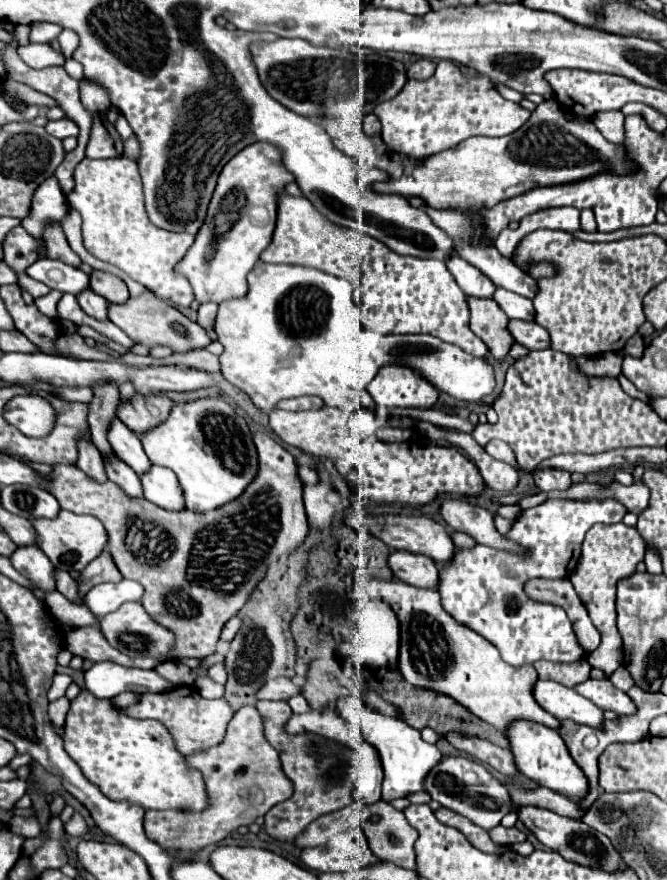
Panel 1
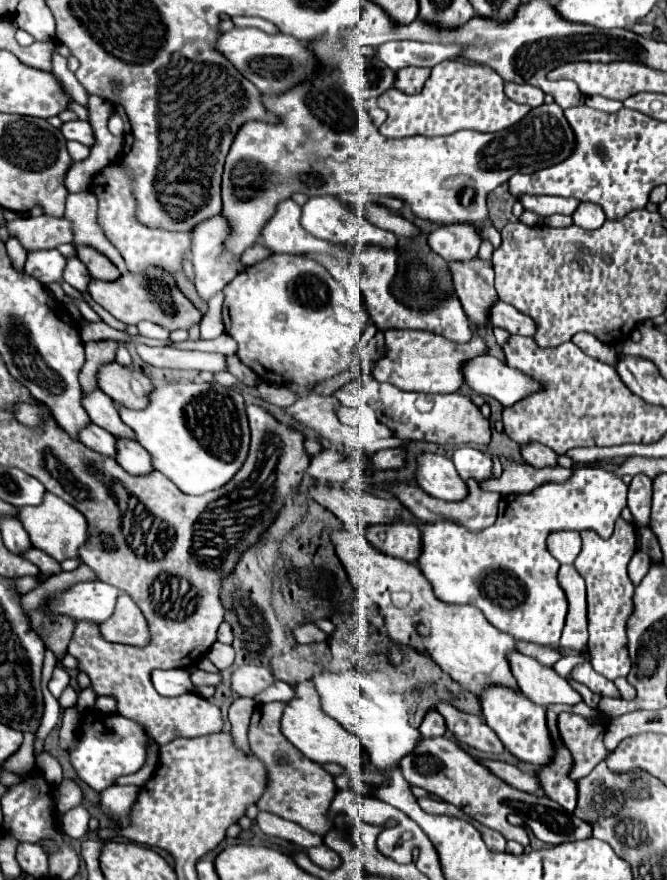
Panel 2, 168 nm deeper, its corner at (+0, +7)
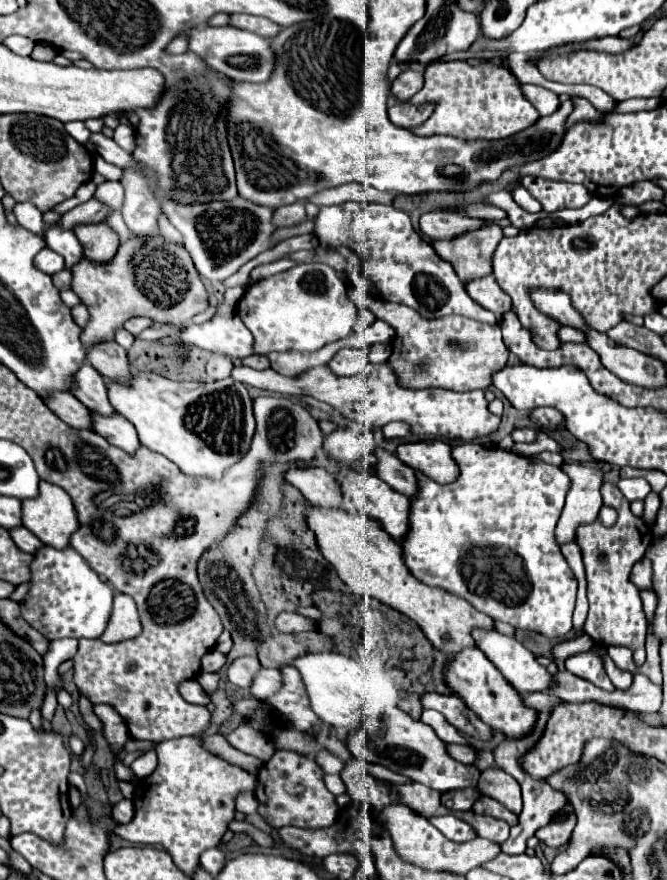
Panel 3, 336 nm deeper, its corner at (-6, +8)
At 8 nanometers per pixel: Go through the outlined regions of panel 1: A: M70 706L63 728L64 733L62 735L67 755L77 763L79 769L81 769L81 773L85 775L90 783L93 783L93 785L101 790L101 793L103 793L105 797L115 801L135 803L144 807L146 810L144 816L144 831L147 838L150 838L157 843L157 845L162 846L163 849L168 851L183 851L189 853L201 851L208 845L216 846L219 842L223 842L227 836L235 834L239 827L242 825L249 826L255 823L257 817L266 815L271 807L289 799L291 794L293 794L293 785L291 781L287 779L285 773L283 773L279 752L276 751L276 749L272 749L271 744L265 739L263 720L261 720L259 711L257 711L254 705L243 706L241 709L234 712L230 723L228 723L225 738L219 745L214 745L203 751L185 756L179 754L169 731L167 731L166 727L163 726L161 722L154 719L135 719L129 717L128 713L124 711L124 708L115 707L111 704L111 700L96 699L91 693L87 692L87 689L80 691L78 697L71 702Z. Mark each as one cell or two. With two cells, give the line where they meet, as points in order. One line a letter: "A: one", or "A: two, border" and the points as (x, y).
A: two, border (185, 756), (184, 760), (202, 778), (206, 805), (199, 810), (146, 810)

